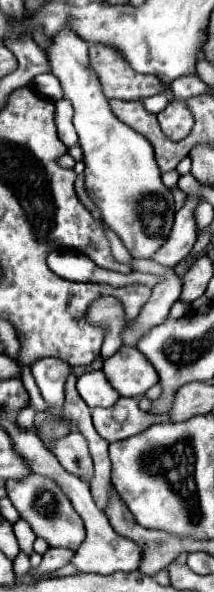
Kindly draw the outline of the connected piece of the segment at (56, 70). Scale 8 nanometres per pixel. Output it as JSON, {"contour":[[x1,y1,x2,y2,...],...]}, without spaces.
{"contour":[[61,30,61,34,57,34,57,38,49,38,49,46,43,50,47,54,51,74,59,78,65,98,71,100,71,104,75,108,73,124,79,134,79,144,83,148,83,156,85,156,83,174,85,174,85,188,87,188,89,196,101,210,103,222,115,234,119,234,121,242,125,244,125,248,131,252,133,258,153,258,153,254,167,242,171,226,173,226,173,214,175,214,173,196,161,184,161,172,153,158,151,144,141,134,137,134,133,128,129,128,127,124,123,124,121,120,117,120,113,116,113,112,107,104,107,98,101,92,101,84,99,84,95,72,89,68,87,48,89,48,89,44,81,38,77,38,77,34,73,34,73,30]]}

